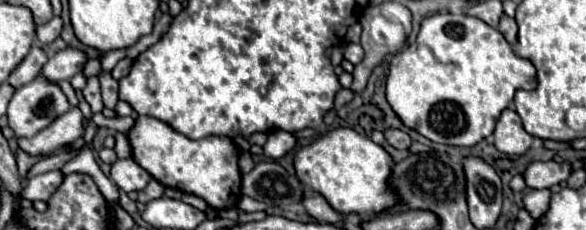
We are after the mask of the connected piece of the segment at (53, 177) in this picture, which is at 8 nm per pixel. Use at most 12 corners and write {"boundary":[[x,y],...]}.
{"boundary":[[60,171],[26,181],[20,197],[46,201],[62,181]]}

